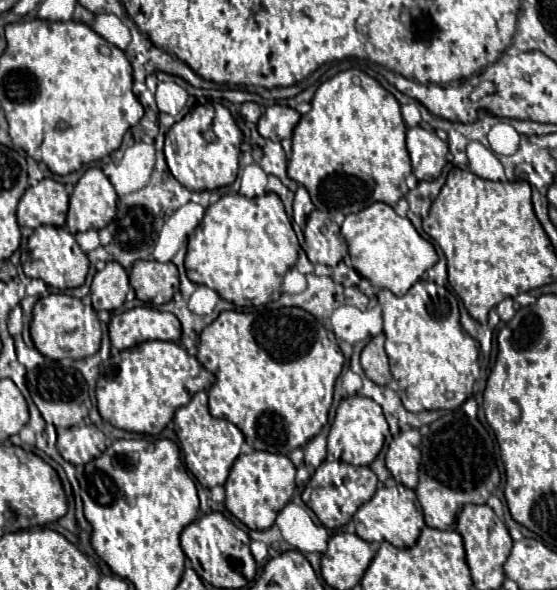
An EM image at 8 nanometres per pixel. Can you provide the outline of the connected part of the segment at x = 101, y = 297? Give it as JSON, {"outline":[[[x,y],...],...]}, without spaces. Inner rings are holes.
{"outline":[[[107,262],[103,270],[93,276],[91,298],[95,310],[117,310],[123,306],[129,292],[129,278],[119,262]]]}

